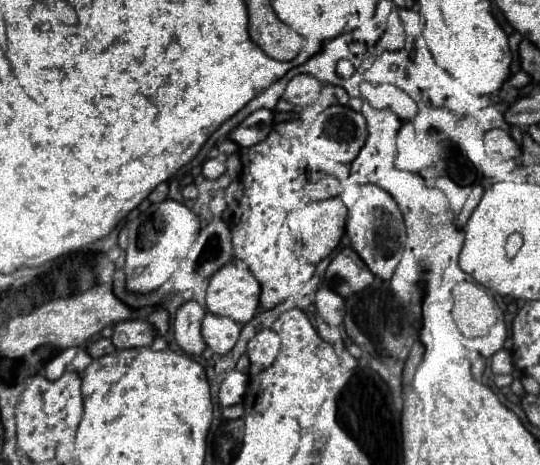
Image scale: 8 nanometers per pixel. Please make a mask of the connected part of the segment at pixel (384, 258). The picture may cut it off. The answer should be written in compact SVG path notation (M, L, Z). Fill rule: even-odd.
M365 185L359 201L349 209L347 237L351 241L351 247L365 261L365 265L371 269L371 273L383 281L389 281L395 273L395 267L401 261L403 239L407 237L403 213L401 213L397 201L381 187Z

